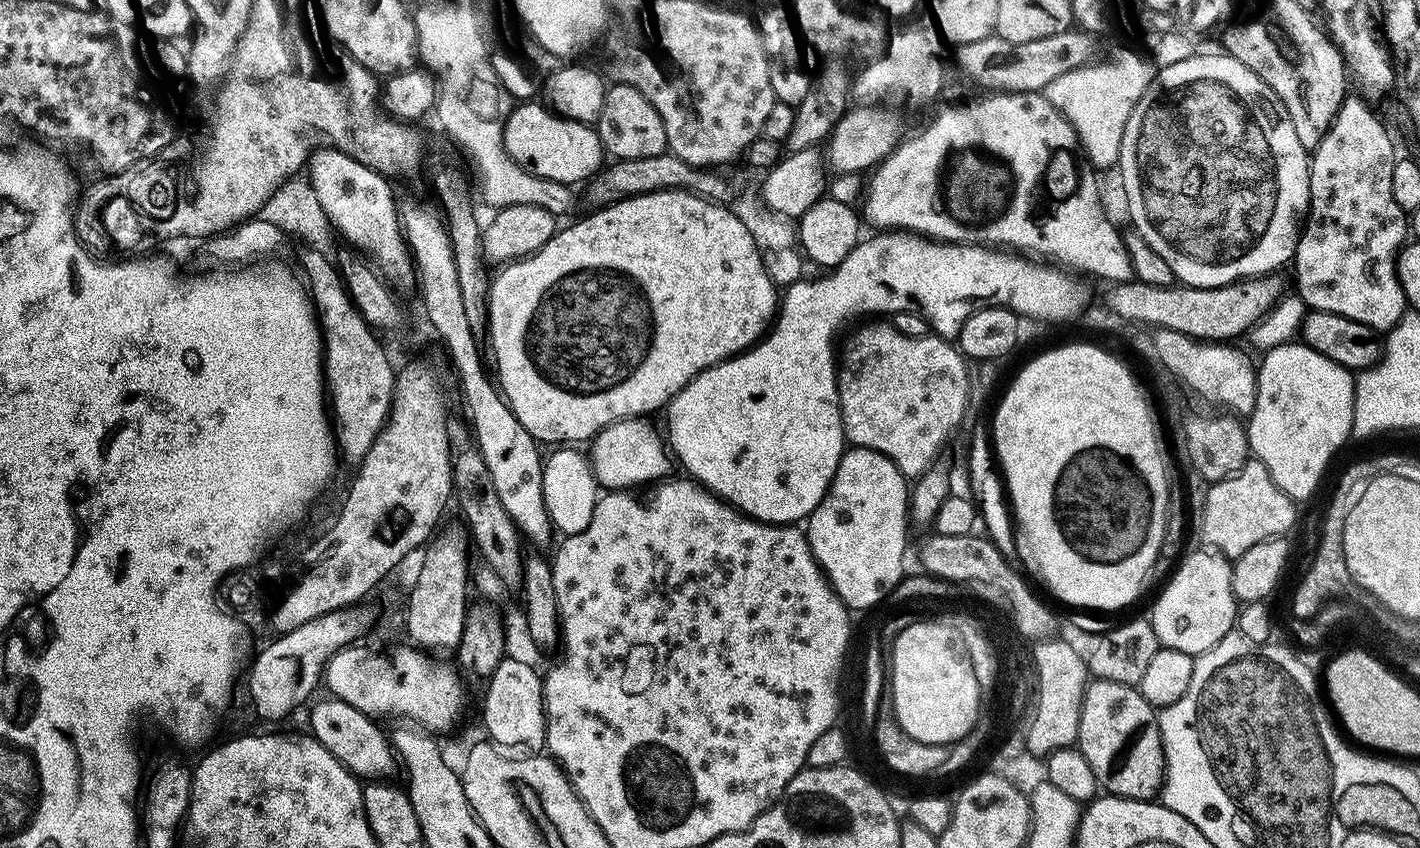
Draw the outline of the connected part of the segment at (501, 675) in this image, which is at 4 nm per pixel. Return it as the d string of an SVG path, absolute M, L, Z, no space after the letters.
M505 658L499 666L491 673L492 681L488 684L488 693L484 696L484 728L488 731L487 739L491 743L499 746L501 749L508 748L528 748L524 750L540 750L548 743L548 715L546 714L546 706L544 705L544 676L536 673L528 664L523 664L520 660L512 660L513 658Z

